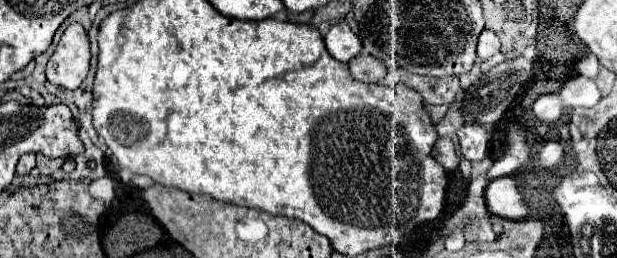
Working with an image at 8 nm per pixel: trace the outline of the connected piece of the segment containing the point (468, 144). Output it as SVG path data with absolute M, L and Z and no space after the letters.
M463 123L457 131L459 135L459 147L461 157L467 161L481 161L487 153L487 139L485 139L485 127L479 123Z

